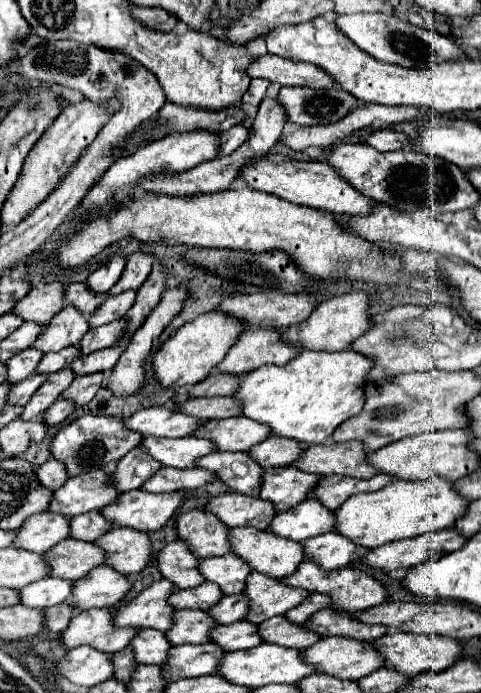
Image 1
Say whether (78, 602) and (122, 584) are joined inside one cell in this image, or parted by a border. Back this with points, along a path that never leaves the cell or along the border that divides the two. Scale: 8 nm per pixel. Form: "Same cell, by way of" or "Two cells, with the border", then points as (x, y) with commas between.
Same cell, by way of (87, 593)

